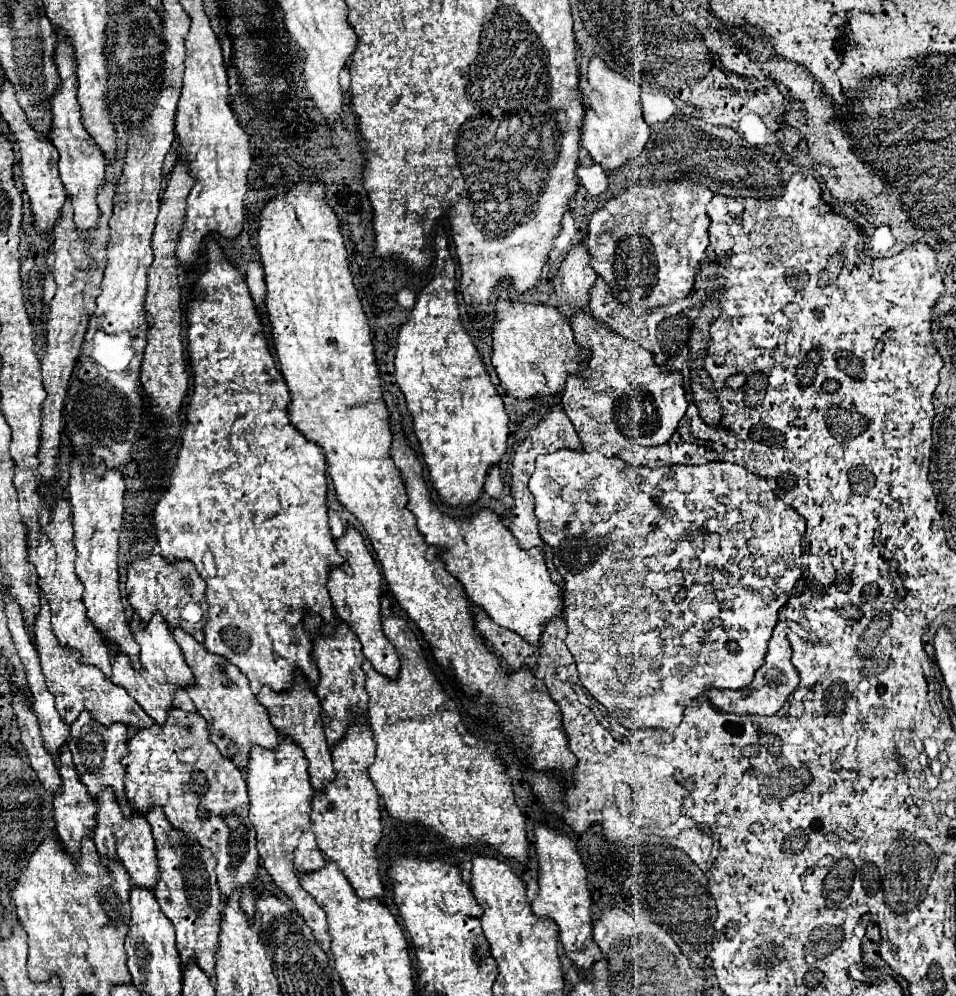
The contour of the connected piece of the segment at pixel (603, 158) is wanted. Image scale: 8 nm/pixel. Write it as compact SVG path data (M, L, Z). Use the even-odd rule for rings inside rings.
M594 56L588 66L588 88L582 90L582 102L586 106L586 118L582 124L582 146L590 152L592 160L598 162L606 172L616 172L620 170L630 158L636 158L644 148L650 138L648 124L642 116L642 106L640 106L640 88L636 82L630 82L618 72L608 70L608 66Z

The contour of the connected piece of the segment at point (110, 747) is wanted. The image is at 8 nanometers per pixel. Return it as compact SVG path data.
M82 712L80 718L72 724L70 732L70 742L68 748L74 758L74 768L80 774L80 780L88 788L88 796L96 800L96 794L104 790L104 786L112 786L112 792L116 794L116 800L120 806L124 806L124 814L132 814L132 808L128 806L126 794L124 794L124 766L120 764L122 758L128 754L128 728L122 724L112 724L110 728L100 726L98 722L92 720L88 712Z

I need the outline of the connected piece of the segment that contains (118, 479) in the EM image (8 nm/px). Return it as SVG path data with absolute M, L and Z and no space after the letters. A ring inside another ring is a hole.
M78 456L70 462L70 502L72 502L72 524L74 524L74 548L76 548L76 576L84 584L84 606L88 620L98 628L104 642L114 644L118 652L126 654L134 670L140 670L140 646L132 636L132 630L124 616L124 606L118 588L118 536L122 530L122 500L124 500L124 478L120 470L108 470L104 464L96 466L90 462L82 470Z

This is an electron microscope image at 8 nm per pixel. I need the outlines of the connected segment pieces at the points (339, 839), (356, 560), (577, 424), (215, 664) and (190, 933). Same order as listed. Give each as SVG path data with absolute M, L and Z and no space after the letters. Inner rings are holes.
M352 724L344 740L332 748L332 760L336 770L336 780L326 782L326 790L314 792L312 800L312 832L316 834L318 848L324 858L336 862L340 872L348 878L358 898L384 898L376 846L382 840L380 824L380 804L378 792L368 778L368 768L374 762L374 740L368 724Z
M346 528L344 536L336 542L336 546L338 546L338 552L344 556L344 562L352 568L352 576L348 576L342 568L336 568L330 572L328 592L330 592L332 604L334 604L334 612L358 636L358 640L362 642L364 656L372 664L372 668L376 672L380 672L382 676L396 678L398 670L400 670L400 660L396 656L394 646L384 636L382 620L380 620L380 588L382 588L380 570L378 570L372 554L368 552L364 538L354 528Z
M588 312L574 314L570 322L578 346L590 350L590 358L586 368L580 366L582 376L566 380L562 406L582 440L584 452L600 452L610 458L634 446L666 444L688 408L682 376L674 370L662 372L648 350L598 326Z
M172 630L174 640L184 652L186 664L190 666L196 684L190 686L186 692L190 694L196 710L208 722L210 742L216 744L220 754L232 760L240 770L248 766L248 754L252 746L262 746L268 750L276 750L280 742L280 734L272 728L268 720L268 710L256 700L248 686L248 678L236 670L236 666L228 664L224 656L208 654L204 644L198 644L190 634L184 630Z
M154 808L152 812L146 814L146 818L148 824L152 826L158 868L160 868L160 880L154 890L154 896L160 904L160 910L176 928L176 942L178 942L178 954L182 958L182 966L194 960L200 968L204 968L208 978L214 980L216 946L220 942L218 928L222 914L222 898L214 872L216 858L210 854L210 850L204 850L202 846L190 842L190 838L184 838L180 830L174 830L166 822L162 808Z

